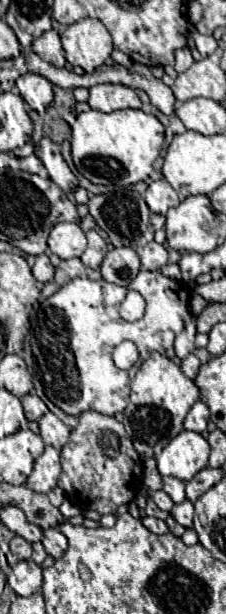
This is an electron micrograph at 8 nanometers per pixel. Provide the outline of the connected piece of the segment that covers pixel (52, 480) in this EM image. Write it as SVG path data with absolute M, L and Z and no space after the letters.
M47 446L45 452L35 460L33 472L27 478L27 488L33 492L47 494L57 486L57 478L61 474L61 464L59 464L59 450L53 446Z

